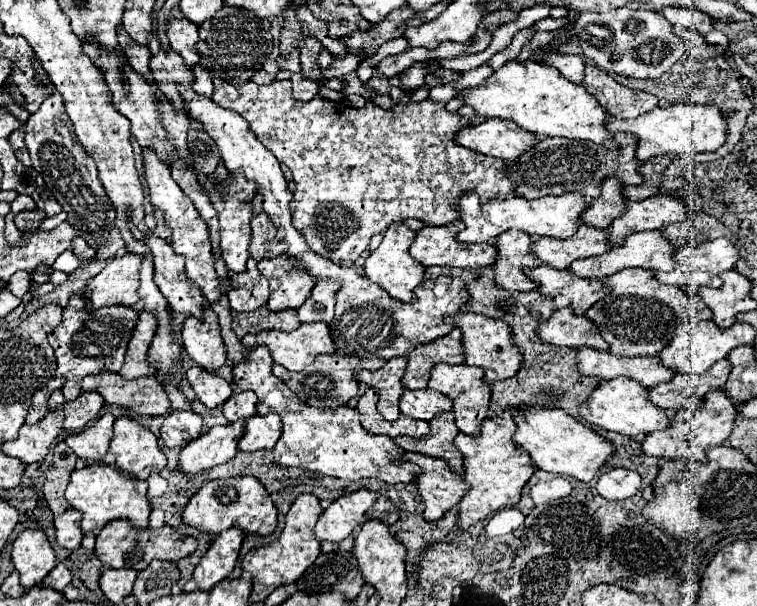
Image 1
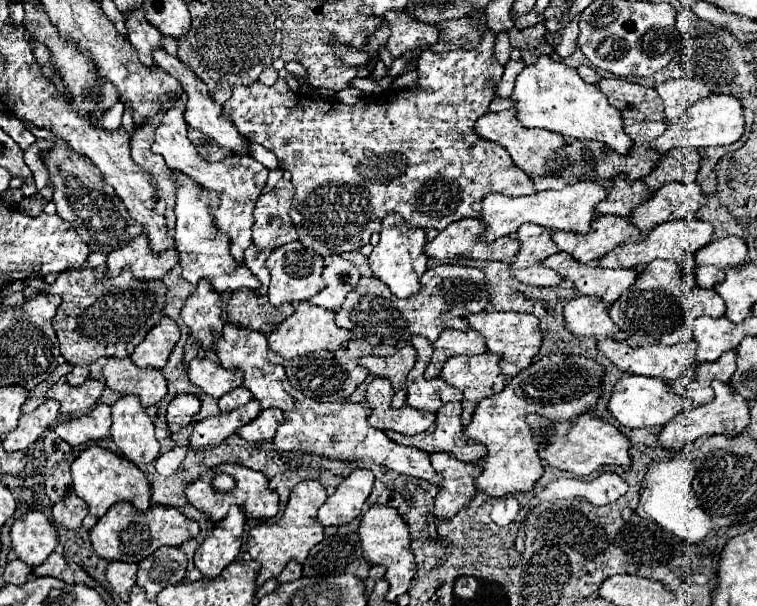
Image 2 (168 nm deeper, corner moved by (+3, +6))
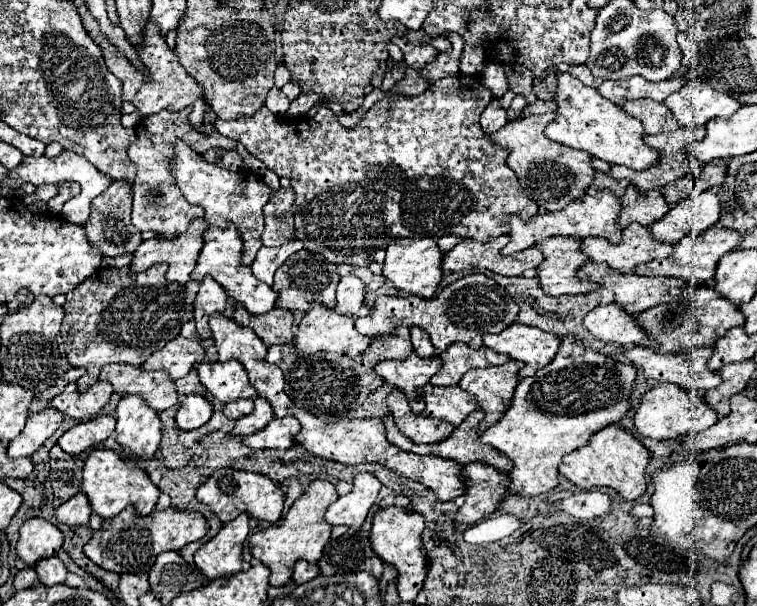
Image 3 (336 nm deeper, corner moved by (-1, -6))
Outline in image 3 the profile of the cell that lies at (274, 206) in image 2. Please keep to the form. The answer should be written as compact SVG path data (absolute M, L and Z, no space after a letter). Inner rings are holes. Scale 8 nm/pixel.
M279 188L265 204L265 230L261 236L263 246L283 246L295 240L293 230L293 202L295 192L291 188Z

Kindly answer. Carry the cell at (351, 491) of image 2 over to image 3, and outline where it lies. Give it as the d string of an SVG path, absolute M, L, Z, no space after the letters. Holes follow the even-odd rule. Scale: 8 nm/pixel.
M357 474L353 480L353 490L345 496L339 496L339 500L329 506L325 520L331 526L349 526L359 530L367 518L369 508L377 500L379 488L381 482L373 474Z

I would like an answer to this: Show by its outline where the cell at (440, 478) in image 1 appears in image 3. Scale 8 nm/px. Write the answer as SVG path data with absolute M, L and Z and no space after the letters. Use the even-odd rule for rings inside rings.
M467 464L463 466L463 482L465 482L465 504L457 510L457 524L477 524L487 518L501 502L507 492L507 476L503 476L493 466L485 464Z

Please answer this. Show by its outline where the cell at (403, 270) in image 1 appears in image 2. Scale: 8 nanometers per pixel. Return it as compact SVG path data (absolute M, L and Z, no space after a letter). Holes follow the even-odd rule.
M399 214L385 216L381 242L373 248L369 256L369 264L373 274L381 278L381 282L385 282L397 298L407 298L421 290L421 276L427 270L427 260L429 260L429 256L423 250L425 244L427 244L425 230L409 230Z

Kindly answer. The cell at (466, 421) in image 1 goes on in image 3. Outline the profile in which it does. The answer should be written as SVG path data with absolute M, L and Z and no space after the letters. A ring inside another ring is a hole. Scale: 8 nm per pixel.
M509 360L501 366L473 368L461 378L459 386L467 390L471 396L475 396L479 408L485 412L483 420L477 426L479 432L485 432L489 426L493 426L503 416L505 408L509 408L509 400L519 382L519 370L521 364Z

